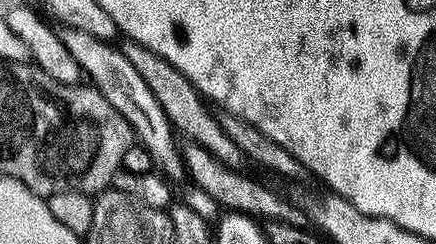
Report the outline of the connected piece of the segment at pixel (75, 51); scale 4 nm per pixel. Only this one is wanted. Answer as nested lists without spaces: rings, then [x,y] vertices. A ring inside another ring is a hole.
[[[63,27],[59,31],[59,36],[85,77],[87,74],[86,78],[91,85],[100,90],[100,94],[103,94],[104,98],[107,98],[108,102],[124,115],[125,121],[134,129],[137,141],[152,154],[154,163],[161,173],[172,180],[182,178],[185,175],[185,168],[178,142],[174,140],[176,133],[171,122],[161,109],[155,95],[145,85],[144,78],[137,73],[136,66],[129,62],[128,56],[124,55],[121,47],[75,28]]]

